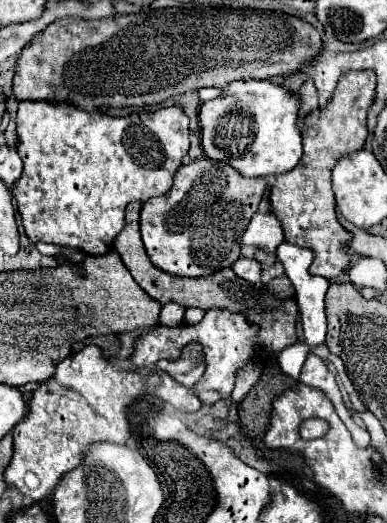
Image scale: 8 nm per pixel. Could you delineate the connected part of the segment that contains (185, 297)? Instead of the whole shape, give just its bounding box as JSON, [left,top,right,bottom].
[114,201,296,357]

